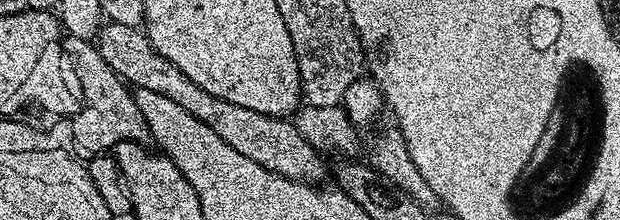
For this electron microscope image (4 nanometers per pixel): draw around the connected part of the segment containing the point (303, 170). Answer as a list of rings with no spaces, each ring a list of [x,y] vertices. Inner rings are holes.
[[[105,23],[99,31],[98,47],[102,58],[106,58],[106,66],[117,72],[125,84],[133,89],[166,94],[166,98],[178,102],[182,110],[194,114],[198,122],[206,122],[206,126],[210,126],[210,130],[214,130],[214,134],[218,134],[226,146],[234,146],[234,150],[250,158],[250,162],[258,162],[258,166],[266,166],[266,170],[274,174],[313,186],[319,185],[327,172],[329,175],[330,168],[324,165],[325,157],[302,138],[291,119],[258,114],[258,110],[234,106],[234,102],[226,102],[226,98],[214,98],[214,94],[206,94],[206,90],[190,82],[190,78],[186,78],[178,66],[162,58],[162,54],[154,50],[140,28]]]

